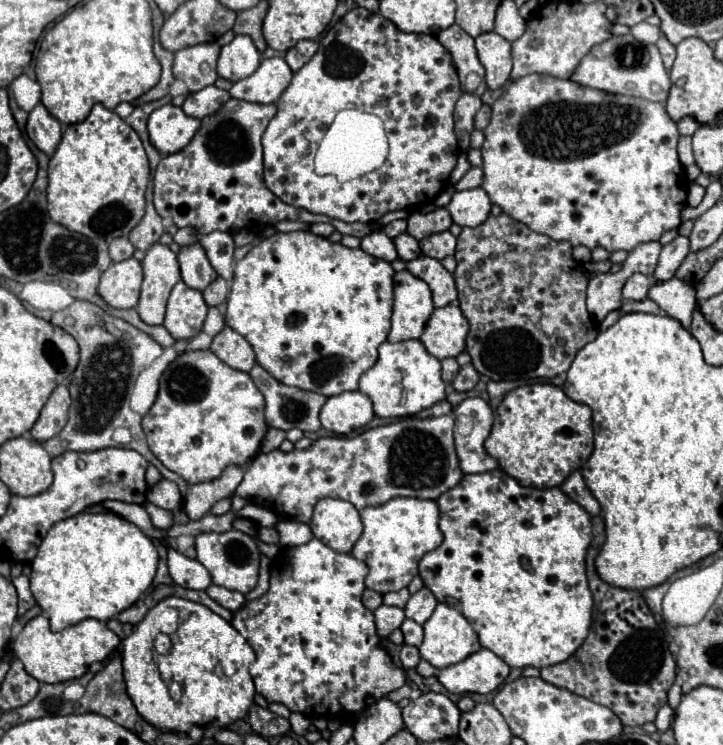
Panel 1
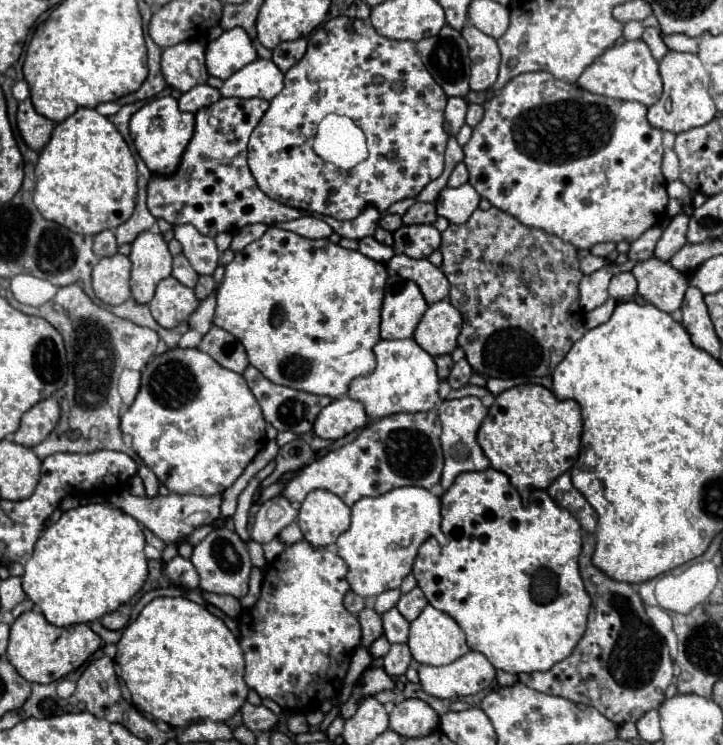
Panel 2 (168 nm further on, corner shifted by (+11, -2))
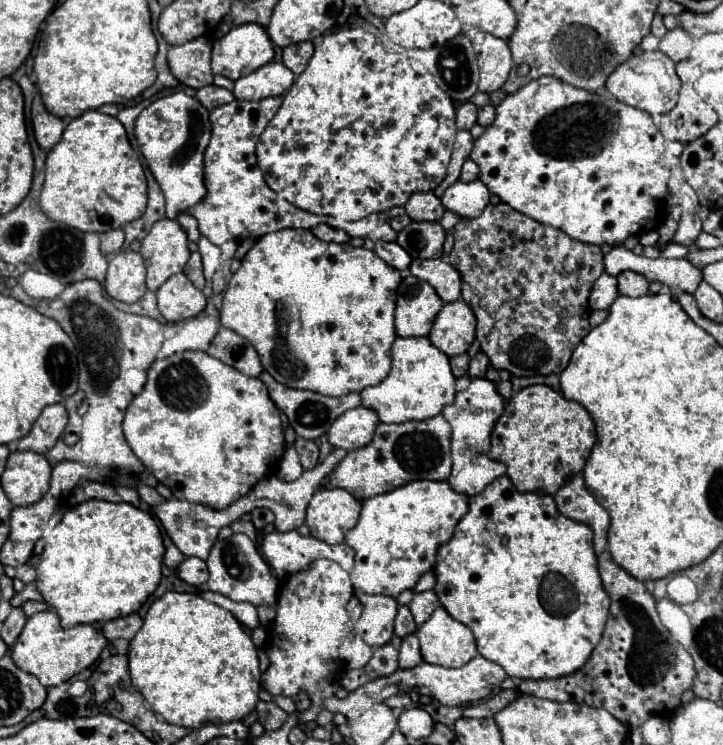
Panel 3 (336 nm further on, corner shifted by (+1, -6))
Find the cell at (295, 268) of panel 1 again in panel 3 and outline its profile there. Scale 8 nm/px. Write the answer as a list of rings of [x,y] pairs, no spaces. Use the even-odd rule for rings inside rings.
[[[285,228],[255,240],[223,292],[219,318],[221,326],[253,344],[263,368],[277,382],[325,396],[345,396],[379,384],[391,370],[391,344],[397,338],[393,314],[399,282],[399,270],[387,266],[373,250],[323,242],[311,230]]]

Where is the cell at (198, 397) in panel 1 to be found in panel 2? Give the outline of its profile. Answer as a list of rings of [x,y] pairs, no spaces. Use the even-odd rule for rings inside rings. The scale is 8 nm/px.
[[[197,348],[167,350],[145,366],[141,390],[121,418],[121,430],[133,436],[135,452],[155,472],[159,482],[177,494],[221,494],[243,474],[245,466],[265,444],[265,420],[245,378],[221,368],[209,354]]]

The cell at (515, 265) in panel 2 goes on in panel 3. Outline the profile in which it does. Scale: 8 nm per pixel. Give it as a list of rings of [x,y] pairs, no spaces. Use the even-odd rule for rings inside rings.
[[[503,202],[497,206],[489,204],[479,218],[461,218],[457,222],[457,226],[453,228],[453,236],[455,236],[455,248],[449,254],[449,262],[451,262],[451,266],[455,266],[461,272],[461,278],[463,278],[461,298],[471,306],[471,310],[477,316],[477,340],[481,344],[481,350],[491,360],[491,366],[501,368],[501,370],[509,370],[513,376],[535,376],[535,374],[553,374],[553,372],[559,374],[567,366],[567,362],[571,360],[571,352],[575,350],[575,346],[591,330],[591,326],[589,326],[589,292],[593,288],[593,282],[605,272],[601,248],[595,244],[571,240],[565,232],[561,232],[553,226],[541,224],[541,222],[513,210],[509,204],[503,204]]]

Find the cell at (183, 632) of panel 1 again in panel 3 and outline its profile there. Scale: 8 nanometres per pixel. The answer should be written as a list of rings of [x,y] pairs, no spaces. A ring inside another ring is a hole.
[[[167,592],[149,606],[141,630],[129,646],[129,672],[133,684],[163,720],[187,728],[201,728],[205,722],[231,722],[247,716],[259,700],[259,658],[251,636],[235,616],[221,606],[203,600],[199,594]]]

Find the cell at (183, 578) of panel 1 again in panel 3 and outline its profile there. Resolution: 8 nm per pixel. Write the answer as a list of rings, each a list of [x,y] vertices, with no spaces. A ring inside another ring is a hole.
[[[185,558],[181,562],[181,566],[177,568],[181,580],[185,580],[191,586],[201,586],[207,582],[209,572],[207,572],[207,564],[201,558]]]

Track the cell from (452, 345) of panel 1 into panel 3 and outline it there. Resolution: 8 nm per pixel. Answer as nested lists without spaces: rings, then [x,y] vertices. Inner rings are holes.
[[[463,300],[447,302],[435,316],[429,340],[449,358],[467,352],[475,340],[473,310]]]

